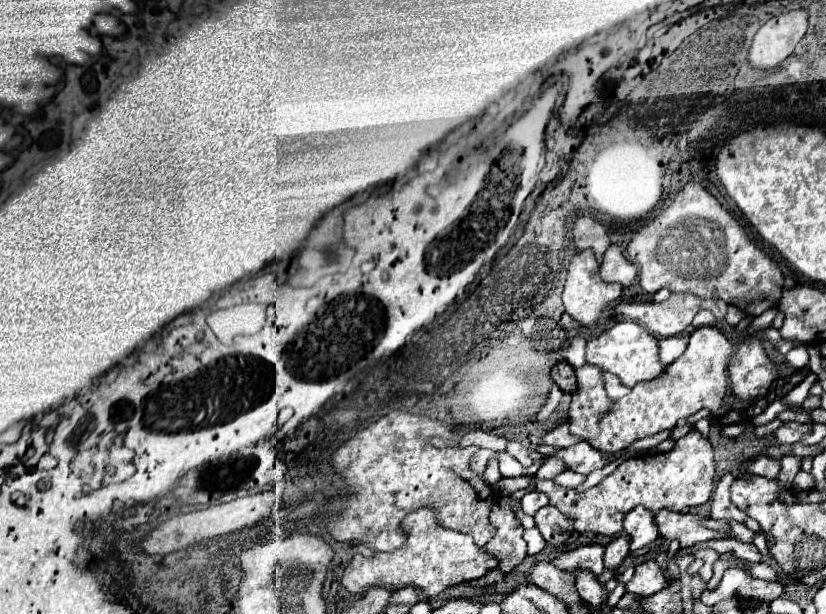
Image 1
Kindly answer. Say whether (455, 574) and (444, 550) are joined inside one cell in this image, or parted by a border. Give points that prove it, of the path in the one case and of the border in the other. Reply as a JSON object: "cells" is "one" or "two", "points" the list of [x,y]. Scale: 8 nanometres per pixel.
{"cells":"one","points":[[445,563]]}

